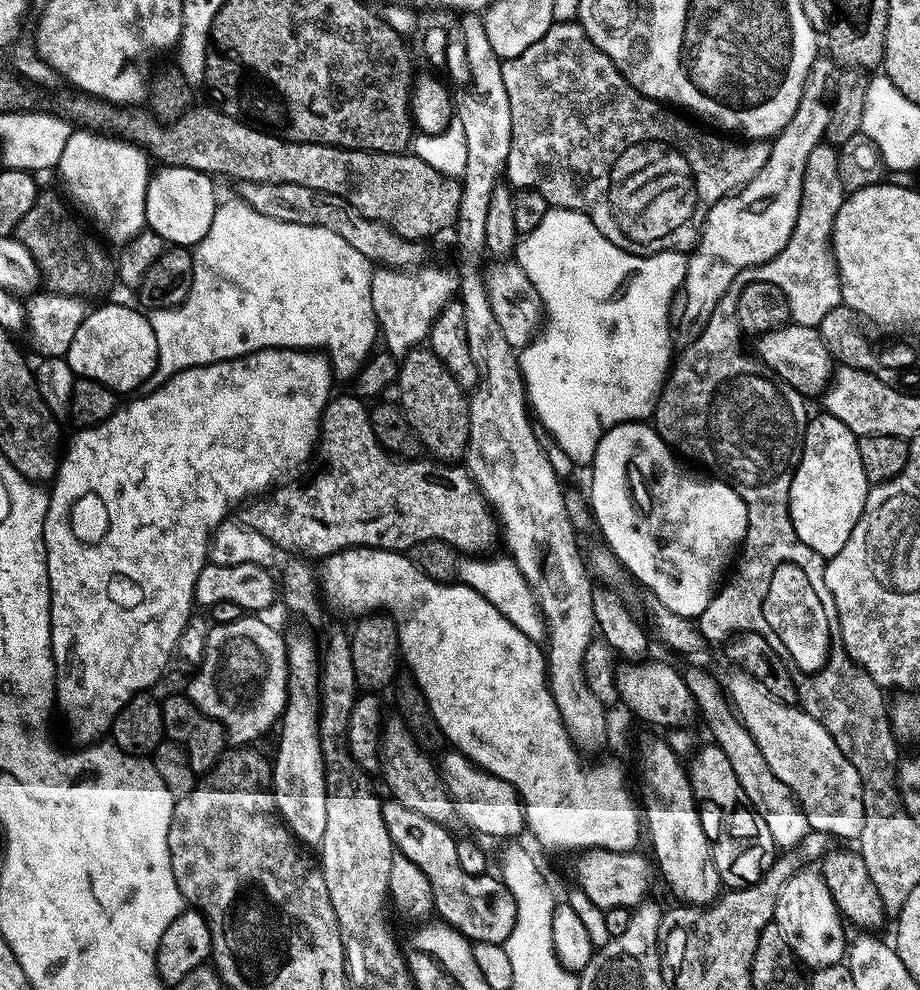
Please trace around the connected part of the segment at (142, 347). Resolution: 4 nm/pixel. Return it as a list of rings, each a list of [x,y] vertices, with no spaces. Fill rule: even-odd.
[[[108,304],[98,309],[93,316],[92,313],[85,315],[74,334],[74,342],[70,342],[66,357],[77,377],[85,376],[94,382],[102,382],[117,394],[135,393],[143,389],[150,374],[154,374],[156,369],[158,338],[154,338],[151,319],[139,307],[136,308]]]

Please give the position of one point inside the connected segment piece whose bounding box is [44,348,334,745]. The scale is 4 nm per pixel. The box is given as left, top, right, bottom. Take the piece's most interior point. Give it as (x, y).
(133, 502)

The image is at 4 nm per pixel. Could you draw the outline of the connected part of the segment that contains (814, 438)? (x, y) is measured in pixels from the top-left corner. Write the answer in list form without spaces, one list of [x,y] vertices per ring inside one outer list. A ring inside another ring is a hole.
[[[819,415],[808,421],[802,458],[792,476],[796,490],[788,491],[788,517],[803,544],[830,558],[846,546],[846,538],[850,538],[850,530],[866,506],[870,485],[866,470],[862,470],[862,458],[858,458],[858,438],[838,418]]]

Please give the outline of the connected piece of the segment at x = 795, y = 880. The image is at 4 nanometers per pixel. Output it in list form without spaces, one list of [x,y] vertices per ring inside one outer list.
[[[819,871],[795,872],[786,882],[786,886],[782,886],[776,903],[774,923],[780,927],[782,934],[786,934],[790,942],[790,950],[801,965],[839,964],[845,959],[844,928],[846,929],[846,924]]]

